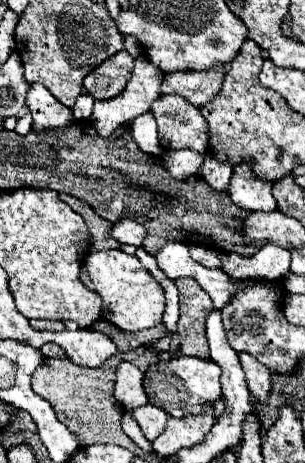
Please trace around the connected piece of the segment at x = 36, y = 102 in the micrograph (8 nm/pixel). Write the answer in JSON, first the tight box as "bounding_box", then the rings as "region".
{"bounding_box":[26,84,74,130],"region":[[[30,84],[26,106],[34,118],[34,130],[48,130],[74,122],[72,110],[60,104],[42,84]]]}

